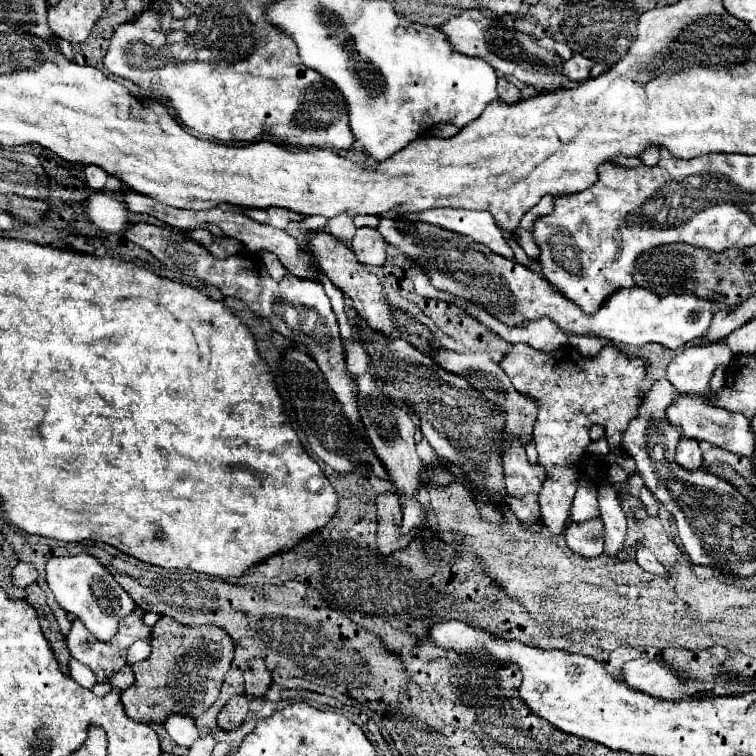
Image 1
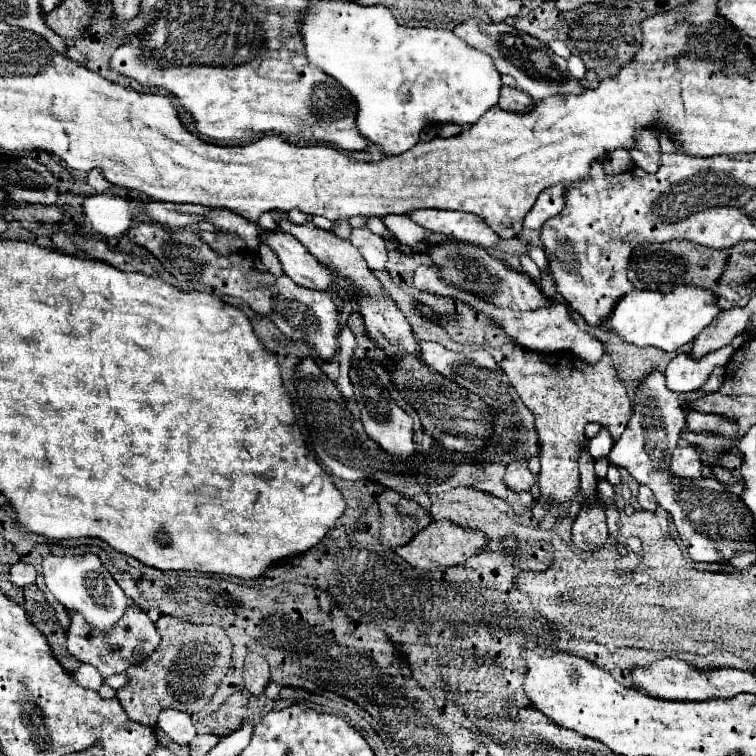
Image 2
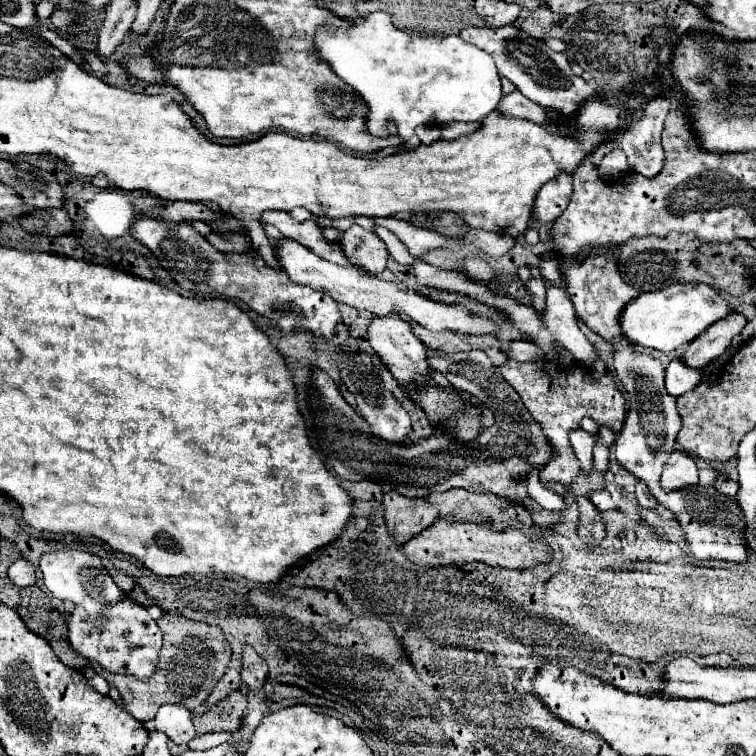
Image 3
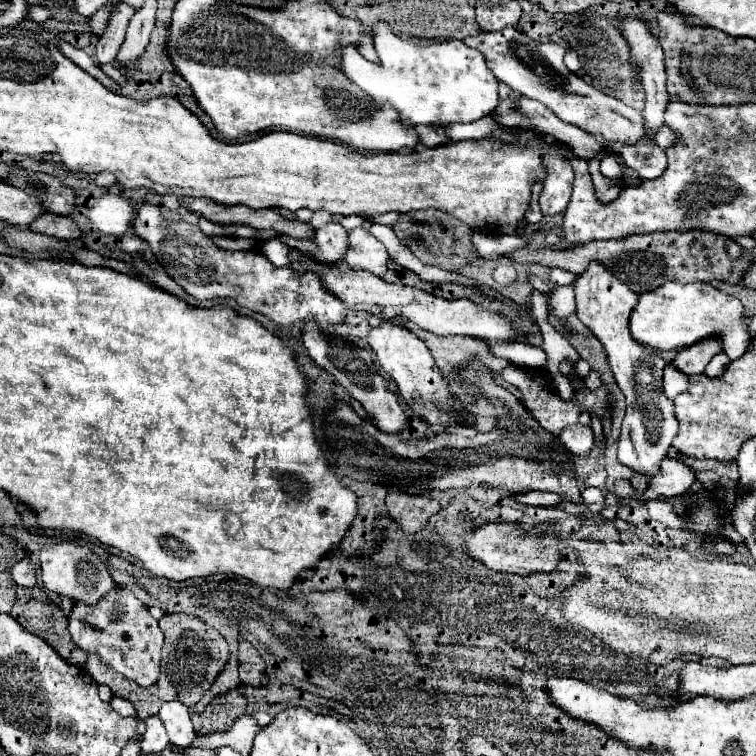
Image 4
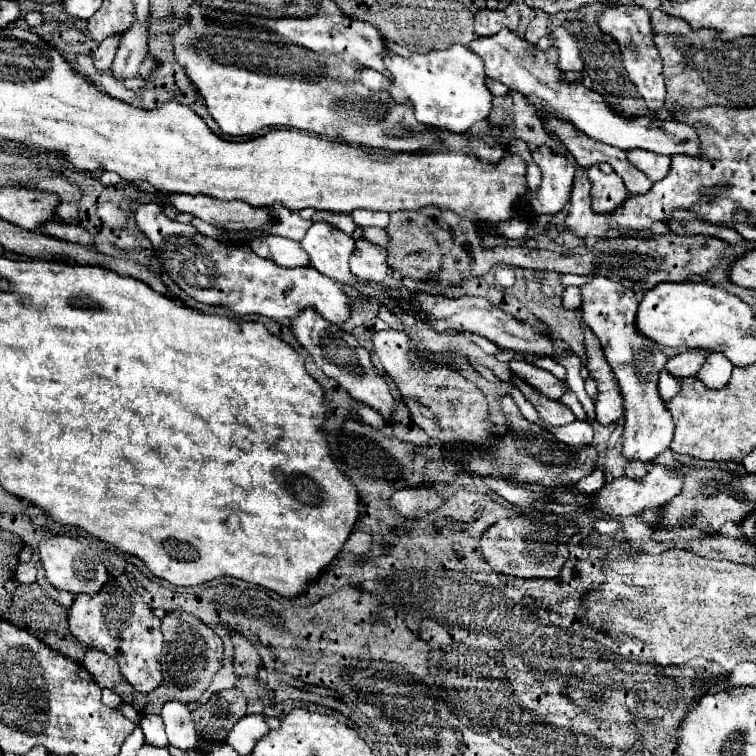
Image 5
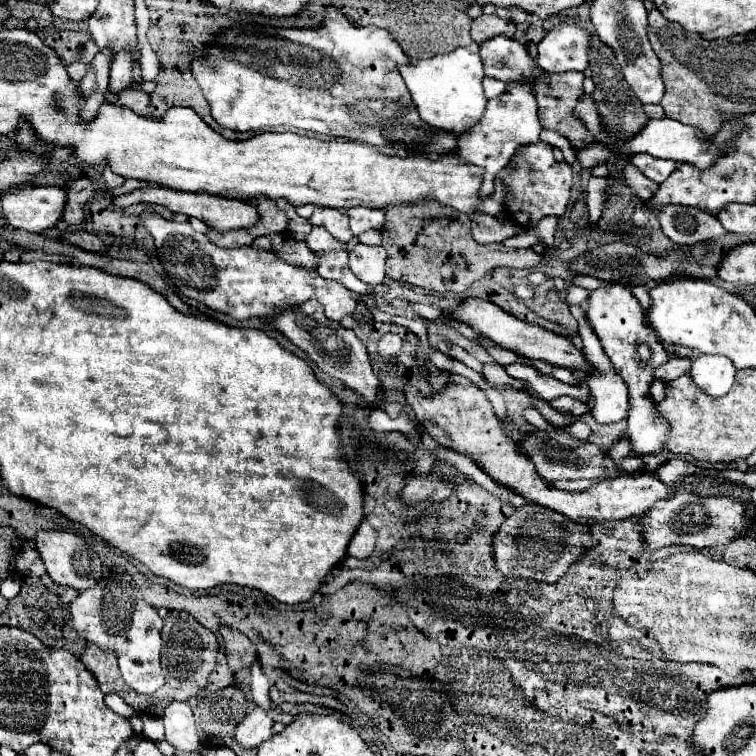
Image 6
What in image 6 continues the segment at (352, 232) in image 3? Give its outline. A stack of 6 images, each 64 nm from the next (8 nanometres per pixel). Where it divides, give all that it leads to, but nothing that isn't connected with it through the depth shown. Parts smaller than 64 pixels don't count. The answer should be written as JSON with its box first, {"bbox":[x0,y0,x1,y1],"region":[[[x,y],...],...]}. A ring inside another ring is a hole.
{"bbox":[350,242,386,286],"region":[[[358,242],[350,250],[350,270],[370,286],[378,286],[380,282],[384,282],[384,262],[386,250],[382,250],[382,246],[366,246]]]}

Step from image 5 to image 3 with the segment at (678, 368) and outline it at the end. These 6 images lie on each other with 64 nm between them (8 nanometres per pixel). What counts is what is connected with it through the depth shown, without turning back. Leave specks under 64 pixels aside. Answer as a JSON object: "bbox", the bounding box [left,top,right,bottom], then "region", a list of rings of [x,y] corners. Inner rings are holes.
{"bbox":[682,312,748,366],"region":[[[734,312],[726,318],[720,318],[698,338],[694,338],[694,342],[688,344],[682,360],[690,366],[706,366],[710,360],[718,358],[730,346],[732,338],[744,330],[746,322],[748,320],[742,312]]]}

